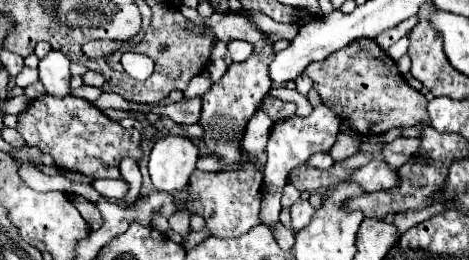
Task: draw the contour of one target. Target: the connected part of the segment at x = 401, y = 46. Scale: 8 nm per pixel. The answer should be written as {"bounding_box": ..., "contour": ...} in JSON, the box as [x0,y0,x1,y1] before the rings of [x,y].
{"bounding_box":[388,35,408,61],"contour":[[[404,35],[402,39],[398,39],[390,49],[388,49],[388,55],[394,59],[394,61],[398,61],[406,51],[408,51],[408,35]]]}

